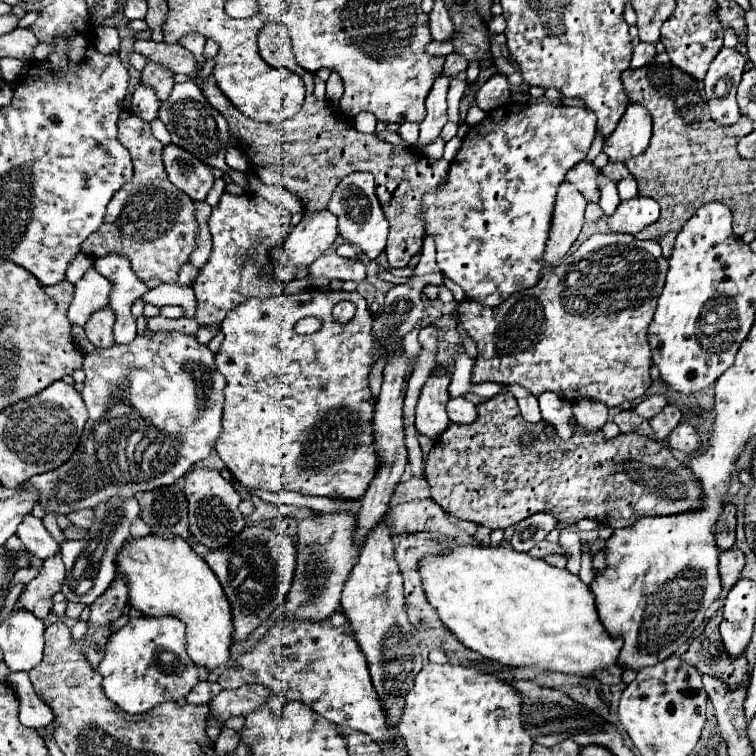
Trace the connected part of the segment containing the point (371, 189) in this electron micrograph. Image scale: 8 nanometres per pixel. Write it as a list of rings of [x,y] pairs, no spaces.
[[[353,172],[347,174],[335,188],[327,210],[331,210],[339,218],[339,234],[359,246],[363,254],[369,260],[375,260],[383,250],[389,234],[389,224],[383,216],[383,210],[379,206],[379,200],[375,196],[375,186],[373,186],[373,174],[371,172]]]

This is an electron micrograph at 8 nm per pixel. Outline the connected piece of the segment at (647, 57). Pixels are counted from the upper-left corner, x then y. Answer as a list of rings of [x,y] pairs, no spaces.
[[[639,42],[633,50],[633,58],[631,58],[631,68],[641,68],[647,62],[651,62],[655,58],[655,46],[653,44],[643,44]]]

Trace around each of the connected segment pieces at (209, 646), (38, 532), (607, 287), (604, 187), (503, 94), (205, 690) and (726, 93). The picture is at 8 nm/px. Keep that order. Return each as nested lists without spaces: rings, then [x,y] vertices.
[[[153,534],[129,540],[117,558],[117,572],[127,578],[129,604],[145,616],[175,616],[187,626],[187,654],[207,670],[225,666],[233,644],[233,612],[213,570],[183,538],[155,538]]]
[[[31,514],[23,516],[19,528],[17,528],[17,536],[21,538],[21,542],[25,544],[27,550],[35,552],[37,558],[45,560],[51,554],[59,552],[59,544],[51,538],[51,534],[45,530],[43,522]]]
[[[593,234],[563,258],[563,264],[543,274],[541,280],[521,292],[511,294],[501,306],[489,308],[473,300],[457,306],[459,320],[475,340],[479,357],[475,359],[471,382],[518,384],[533,396],[555,392],[567,402],[599,400],[613,408],[637,400],[651,384],[651,350],[647,346],[647,326],[653,320],[657,298],[663,290],[667,258],[655,240],[637,240],[631,234]]]
[[[599,172],[597,176],[597,184],[599,184],[599,206],[605,214],[611,214],[611,210],[615,210],[615,206],[621,202],[617,196],[617,186],[603,172]]]
[[[501,74],[491,76],[485,84],[481,84],[481,88],[477,90],[477,106],[485,112],[491,112],[503,104],[509,102],[509,82],[507,78],[503,78]]]
[[[199,682],[191,694],[187,694],[189,704],[209,704],[211,698],[215,698],[223,688],[217,682]]]
[[[721,48],[709,66],[709,72],[705,76],[705,92],[711,118],[717,124],[733,126],[741,118],[735,94],[743,66],[745,56],[735,48]]]

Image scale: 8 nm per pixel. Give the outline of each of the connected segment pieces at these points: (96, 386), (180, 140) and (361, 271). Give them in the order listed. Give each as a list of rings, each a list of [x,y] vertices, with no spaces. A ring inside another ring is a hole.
[[[145,330],[143,336],[137,336],[131,344],[125,344],[125,346],[111,346],[111,348],[95,348],[91,354],[85,354],[85,360],[83,360],[83,370],[87,374],[85,382],[83,382],[83,400],[87,404],[87,410],[89,410],[89,420],[85,424],[85,430],[83,430],[83,436],[81,436],[81,442],[79,442],[79,448],[77,452],[73,454],[73,458],[59,466],[57,470],[51,470],[51,472],[45,472],[45,474],[39,474],[39,476],[33,476],[29,480],[25,480],[27,486],[35,488],[39,492],[39,504],[47,510],[47,512],[55,512],[55,514],[71,514],[71,512],[77,512],[77,510],[83,510],[83,508],[95,508],[99,502],[107,502],[111,498],[133,498],[137,492],[149,492],[149,490],[155,490],[159,486],[169,486],[173,484],[175,480],[183,478],[185,472],[191,470],[191,466],[203,458],[209,456],[209,452],[213,450],[215,446],[215,440],[217,436],[221,434],[221,416],[223,416],[223,388],[225,388],[225,378],[223,374],[215,368],[215,356],[213,352],[209,352],[207,346],[199,344],[195,340],[195,336],[187,336],[187,334],[181,334],[181,332],[163,332],[157,336],[155,340],[155,332],[151,330]]]
[[[187,80],[183,84],[175,84],[171,96],[161,104],[159,108],[159,120],[167,126],[169,134],[171,134],[171,142],[189,150],[191,154],[195,154],[199,160],[203,160],[205,164],[223,170],[228,174],[234,183],[248,191],[248,183],[245,176],[241,172],[237,172],[229,168],[225,164],[225,152],[227,152],[227,144],[229,144],[229,130],[227,130],[227,122],[225,118],[207,102],[207,98],[203,96],[203,92],[197,88],[197,84],[193,80]]]
[[[327,252],[319,256],[311,266],[309,266],[311,276],[323,276],[323,278],[339,278],[339,280],[363,280],[367,276],[367,266],[365,262],[341,258],[333,252]]]

